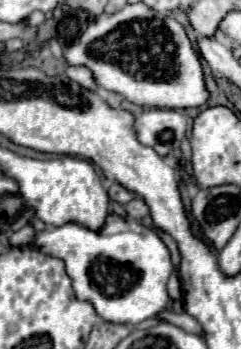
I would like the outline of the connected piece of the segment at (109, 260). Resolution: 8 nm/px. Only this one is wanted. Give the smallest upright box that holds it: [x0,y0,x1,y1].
[35,214,173,324]

